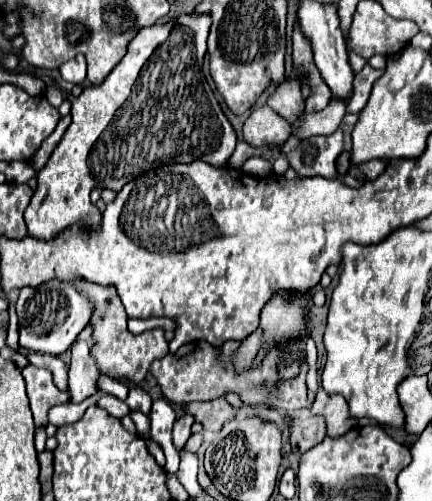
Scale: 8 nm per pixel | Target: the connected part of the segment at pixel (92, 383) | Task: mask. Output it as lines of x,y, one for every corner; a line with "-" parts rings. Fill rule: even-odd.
78,341
70,353
70,399
82,403
86,397
98,391
100,371
96,361
90,357
90,347
86,341

